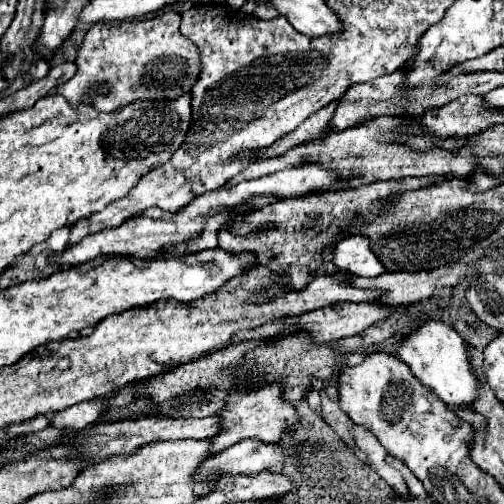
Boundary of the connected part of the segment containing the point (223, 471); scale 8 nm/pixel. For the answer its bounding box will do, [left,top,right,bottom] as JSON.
[199,439,285,477]

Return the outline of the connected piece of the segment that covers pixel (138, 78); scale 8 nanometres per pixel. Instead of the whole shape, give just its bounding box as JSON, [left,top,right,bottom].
[55,11,201,113]

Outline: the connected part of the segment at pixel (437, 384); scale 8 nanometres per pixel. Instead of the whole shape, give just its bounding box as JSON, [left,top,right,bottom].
[399,319,485,431]

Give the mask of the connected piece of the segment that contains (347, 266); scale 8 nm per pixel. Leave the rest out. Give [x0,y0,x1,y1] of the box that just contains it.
[333,235,385,277]

